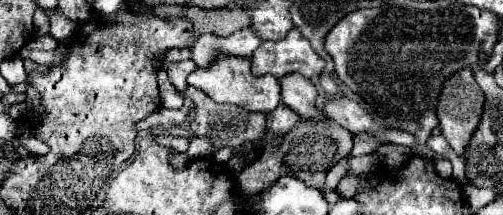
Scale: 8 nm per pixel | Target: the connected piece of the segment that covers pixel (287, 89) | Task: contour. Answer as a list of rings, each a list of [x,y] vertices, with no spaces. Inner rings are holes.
[[[287,74],[279,78],[279,86],[285,106],[295,110],[303,118],[319,118],[321,112],[315,108],[317,88],[311,80],[301,74]]]

